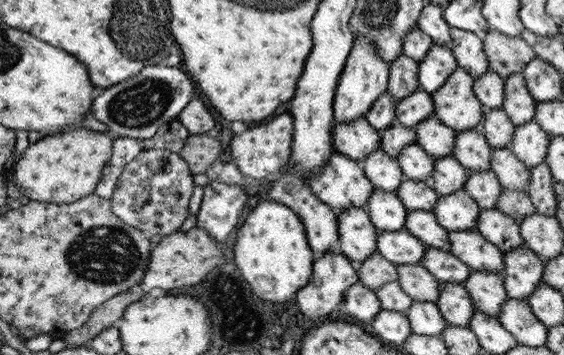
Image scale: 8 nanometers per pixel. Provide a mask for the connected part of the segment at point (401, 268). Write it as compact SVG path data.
M398 264L399 287L413 302L436 302L439 283L421 264Z

